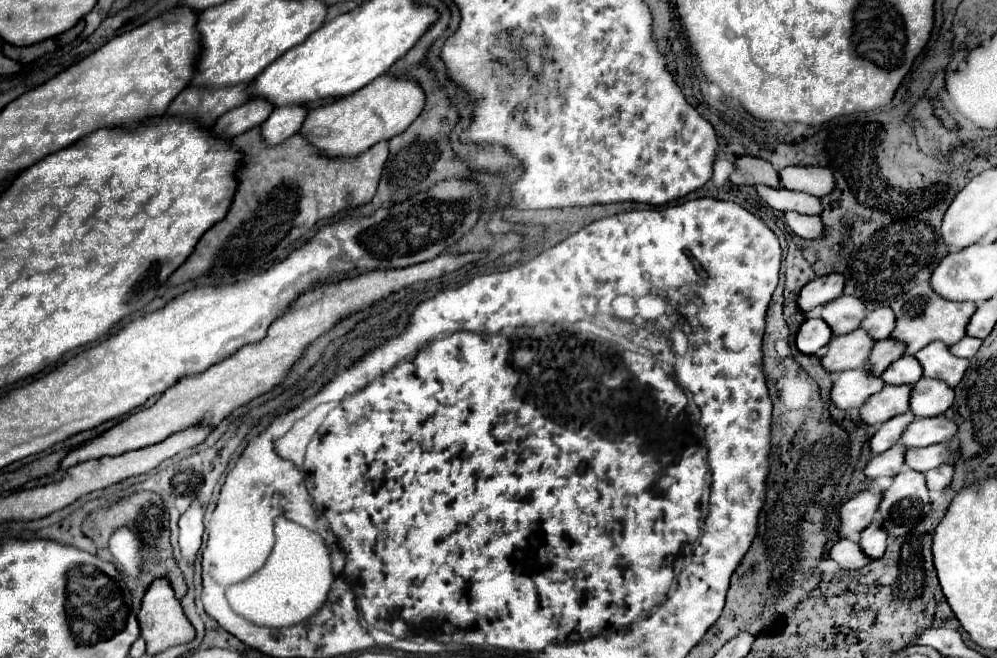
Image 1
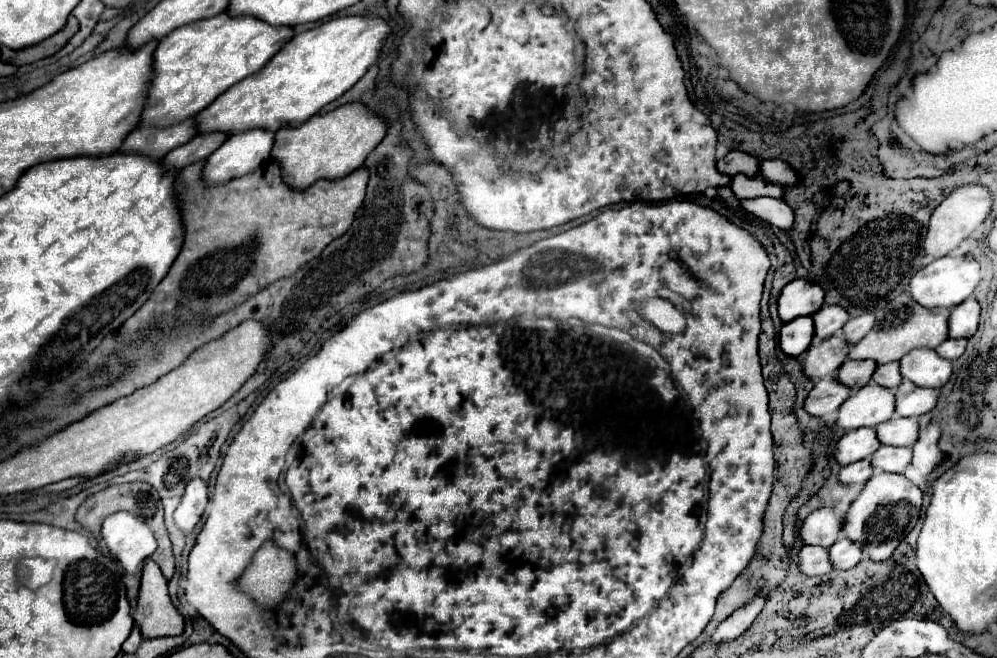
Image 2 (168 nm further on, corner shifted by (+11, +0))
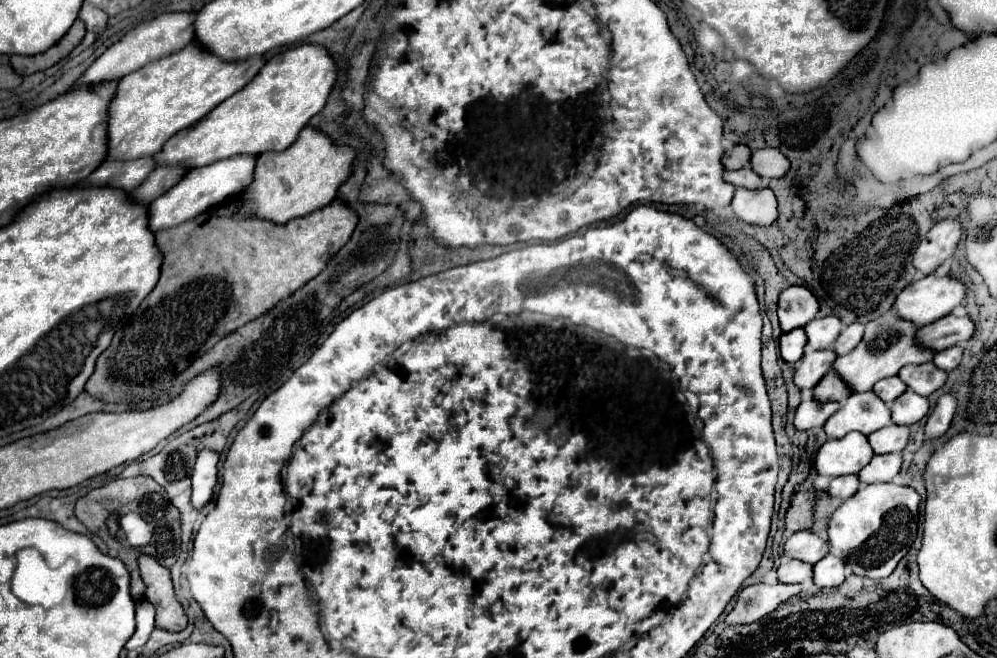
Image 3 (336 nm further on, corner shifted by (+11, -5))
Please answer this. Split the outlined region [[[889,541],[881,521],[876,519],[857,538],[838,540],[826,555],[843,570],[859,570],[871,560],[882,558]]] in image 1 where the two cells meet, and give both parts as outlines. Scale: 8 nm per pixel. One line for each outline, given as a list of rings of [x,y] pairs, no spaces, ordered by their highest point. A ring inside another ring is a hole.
[[[876,519],[863,532],[859,533],[856,541],[859,543],[860,550],[863,551],[864,555],[867,555],[871,560],[877,560],[877,558],[882,558],[884,555],[890,537],[883,530],[881,521]]]
[[[856,538],[838,540],[826,555],[836,566],[843,570],[859,570],[871,561],[871,558],[868,558],[860,550]]]

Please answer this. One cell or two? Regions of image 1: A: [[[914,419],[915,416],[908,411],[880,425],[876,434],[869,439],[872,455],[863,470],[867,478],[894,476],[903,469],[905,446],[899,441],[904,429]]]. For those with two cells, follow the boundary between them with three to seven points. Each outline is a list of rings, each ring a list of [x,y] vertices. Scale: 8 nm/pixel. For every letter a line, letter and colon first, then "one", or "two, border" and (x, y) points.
A: two, border (899, 443), (885, 450), (872, 455)

